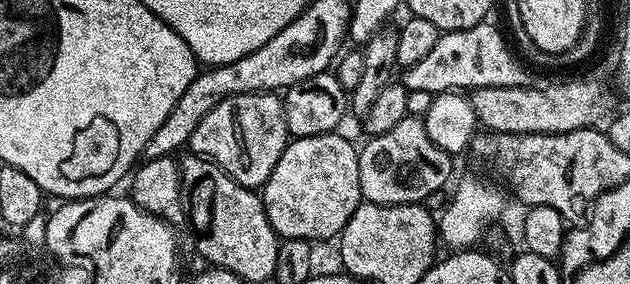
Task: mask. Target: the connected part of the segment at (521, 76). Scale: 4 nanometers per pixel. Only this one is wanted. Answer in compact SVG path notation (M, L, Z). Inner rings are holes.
M485 22L457 32L443 33L426 58L414 62L403 73L402 83L409 92L426 90L433 94L449 90L471 90L482 86L518 86L529 83L528 72L512 57L504 36L492 25Z

